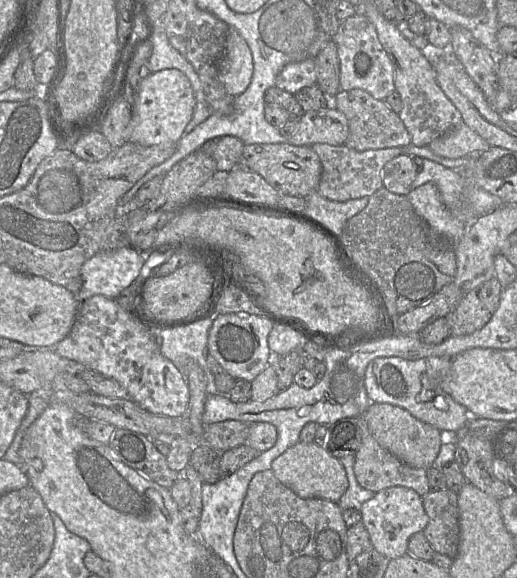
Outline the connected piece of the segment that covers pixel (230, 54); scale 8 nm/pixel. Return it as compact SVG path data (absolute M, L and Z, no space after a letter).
M229 27L224 54L218 62L219 80L226 92L235 97L248 88L252 74L251 50L239 33Z

